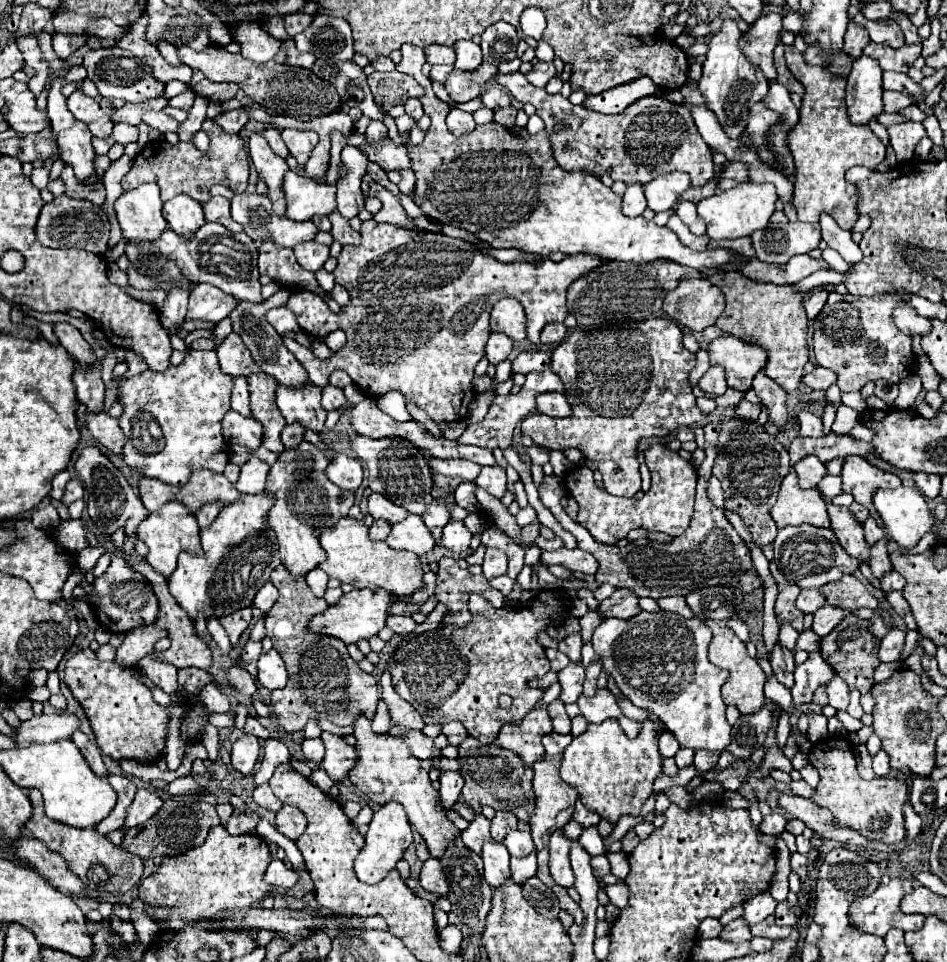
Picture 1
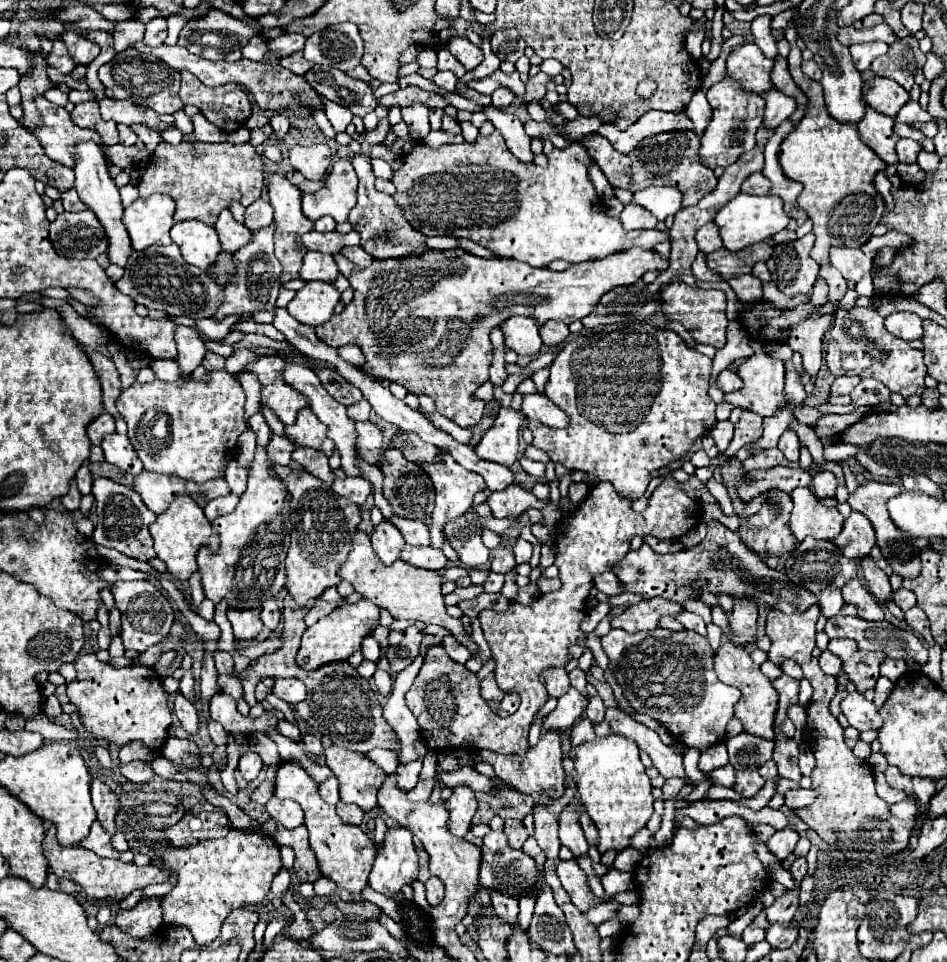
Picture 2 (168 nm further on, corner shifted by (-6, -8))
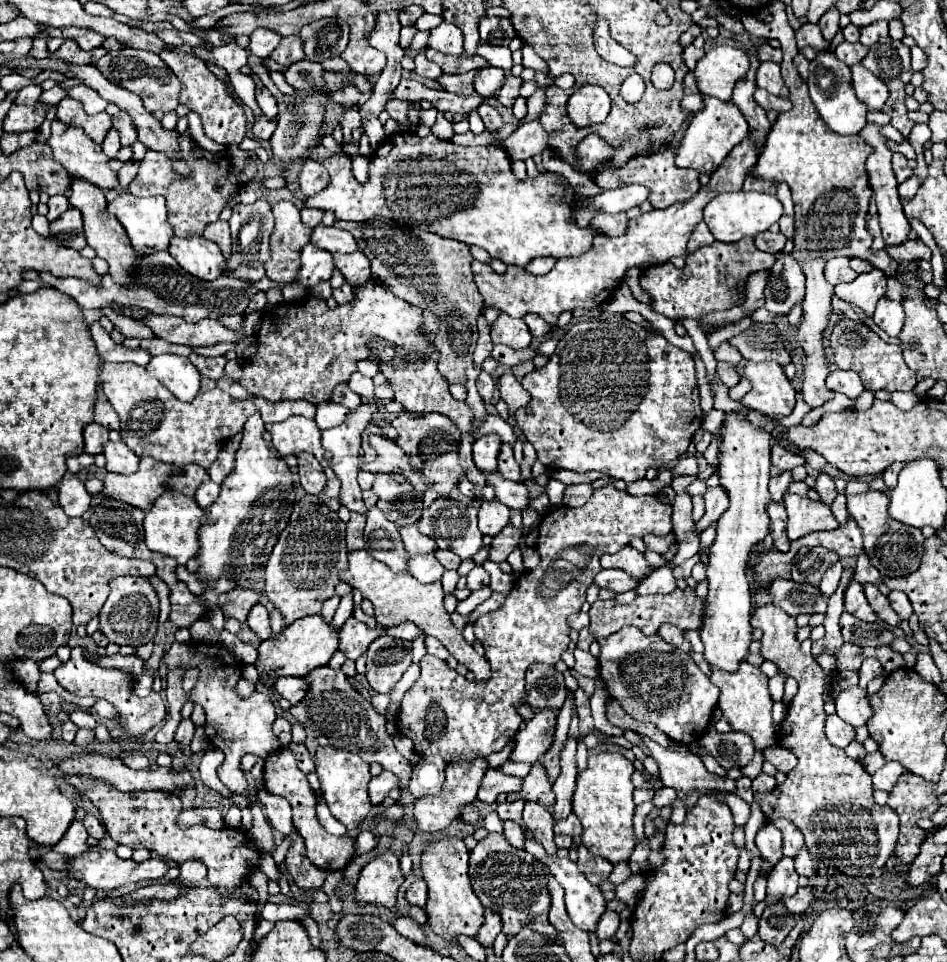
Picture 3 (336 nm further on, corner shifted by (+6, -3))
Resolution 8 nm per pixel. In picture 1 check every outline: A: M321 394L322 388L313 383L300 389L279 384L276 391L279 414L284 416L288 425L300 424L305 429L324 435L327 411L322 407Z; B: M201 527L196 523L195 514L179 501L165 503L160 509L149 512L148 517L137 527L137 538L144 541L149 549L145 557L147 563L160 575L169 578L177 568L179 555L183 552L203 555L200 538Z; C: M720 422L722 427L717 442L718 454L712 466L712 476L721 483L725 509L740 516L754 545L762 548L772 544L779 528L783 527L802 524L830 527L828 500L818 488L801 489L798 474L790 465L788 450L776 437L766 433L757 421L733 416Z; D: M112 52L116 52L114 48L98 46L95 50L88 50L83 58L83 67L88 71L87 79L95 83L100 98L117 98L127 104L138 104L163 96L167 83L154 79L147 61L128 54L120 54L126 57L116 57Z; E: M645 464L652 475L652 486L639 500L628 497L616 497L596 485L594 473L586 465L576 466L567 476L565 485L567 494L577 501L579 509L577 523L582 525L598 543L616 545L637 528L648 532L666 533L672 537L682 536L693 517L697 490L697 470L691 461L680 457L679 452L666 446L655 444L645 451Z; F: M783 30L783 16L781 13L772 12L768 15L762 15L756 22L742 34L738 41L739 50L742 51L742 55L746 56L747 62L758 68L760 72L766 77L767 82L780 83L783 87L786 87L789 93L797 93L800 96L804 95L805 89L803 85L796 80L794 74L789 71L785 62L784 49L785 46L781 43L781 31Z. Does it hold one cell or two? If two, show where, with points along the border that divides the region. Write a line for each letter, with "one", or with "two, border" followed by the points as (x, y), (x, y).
A: one
B: one
C: two, border (792, 470), (783, 477), (779, 484), (775, 502), (770, 510), (771, 517), (779, 527)
D: one
E: one
F: two, border (780, 43), (772, 52), (772, 60), (776, 72), (775, 81)

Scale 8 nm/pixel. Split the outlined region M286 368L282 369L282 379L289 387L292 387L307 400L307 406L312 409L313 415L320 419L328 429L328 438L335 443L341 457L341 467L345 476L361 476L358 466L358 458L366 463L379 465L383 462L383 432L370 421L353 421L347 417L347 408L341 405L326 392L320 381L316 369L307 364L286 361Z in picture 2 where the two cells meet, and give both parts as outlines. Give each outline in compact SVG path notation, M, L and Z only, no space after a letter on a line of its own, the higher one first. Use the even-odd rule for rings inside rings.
M286 361L286 368L282 369L282 379L289 387L292 387L303 398L307 400L307 406L312 409L313 415L320 419L328 429L328 438L335 443L341 457L341 467L344 469L345 476L361 476L358 466L358 458L356 452L356 430L354 421L347 417L347 408L341 405L326 392L323 383L320 381L316 369L307 364L295 363L295 361Z
M354 421L356 452L366 463L379 465L383 462L383 432L370 421Z

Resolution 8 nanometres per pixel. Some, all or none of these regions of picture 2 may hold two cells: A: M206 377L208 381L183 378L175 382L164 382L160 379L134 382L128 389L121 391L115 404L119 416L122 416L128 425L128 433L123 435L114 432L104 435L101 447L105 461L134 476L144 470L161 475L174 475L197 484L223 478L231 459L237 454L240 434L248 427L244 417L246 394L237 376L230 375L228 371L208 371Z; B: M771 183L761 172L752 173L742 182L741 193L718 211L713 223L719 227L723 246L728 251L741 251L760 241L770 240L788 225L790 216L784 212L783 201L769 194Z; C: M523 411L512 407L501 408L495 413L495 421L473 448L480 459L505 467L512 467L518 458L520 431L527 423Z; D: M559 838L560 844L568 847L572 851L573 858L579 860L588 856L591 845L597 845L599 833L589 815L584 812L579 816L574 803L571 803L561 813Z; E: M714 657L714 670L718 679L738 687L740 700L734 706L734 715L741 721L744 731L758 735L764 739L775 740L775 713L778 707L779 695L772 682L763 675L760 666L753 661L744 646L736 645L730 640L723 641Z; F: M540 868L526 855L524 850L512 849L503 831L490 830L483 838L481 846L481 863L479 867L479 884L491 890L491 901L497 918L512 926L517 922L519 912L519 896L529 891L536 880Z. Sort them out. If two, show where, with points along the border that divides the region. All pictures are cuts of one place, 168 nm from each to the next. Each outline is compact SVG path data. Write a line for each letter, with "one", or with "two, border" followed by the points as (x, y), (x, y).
A: two, border (127, 435), (127, 439), (142, 463), (143, 469)
B: two, border (741, 193), (755, 194), (768, 194)
C: one
D: two, border (579, 816), (579, 825), (590, 845)
E: one
F: two, border (491, 890), (503, 890), (518, 898)

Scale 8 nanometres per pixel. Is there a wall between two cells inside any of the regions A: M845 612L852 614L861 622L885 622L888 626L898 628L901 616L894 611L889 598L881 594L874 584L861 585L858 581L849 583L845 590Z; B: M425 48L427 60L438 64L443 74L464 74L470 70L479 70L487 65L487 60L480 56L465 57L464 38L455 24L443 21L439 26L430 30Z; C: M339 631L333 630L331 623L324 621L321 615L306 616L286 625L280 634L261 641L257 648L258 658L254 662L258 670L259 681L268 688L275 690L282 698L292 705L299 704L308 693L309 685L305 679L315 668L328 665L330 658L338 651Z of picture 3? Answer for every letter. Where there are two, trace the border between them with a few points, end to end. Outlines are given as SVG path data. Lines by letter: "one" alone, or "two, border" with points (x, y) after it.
A: two, border (863, 585), (862, 589), (869, 606), (879, 620)
B: two, border (428, 47), (454, 56), (462, 54)
C: two, border (304, 677), (280, 677), (273, 684), (272, 689)

